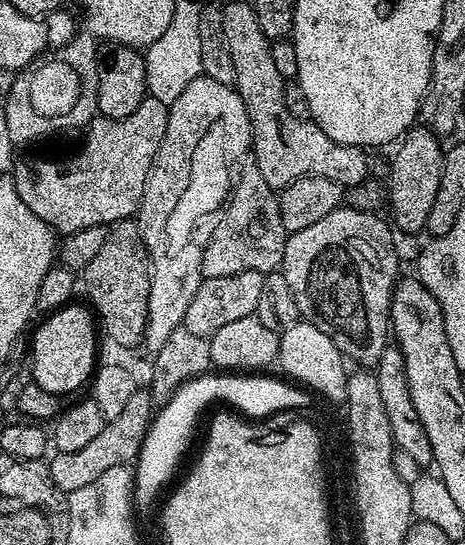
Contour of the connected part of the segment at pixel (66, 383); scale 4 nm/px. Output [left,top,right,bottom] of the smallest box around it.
[31,303,99,395]

